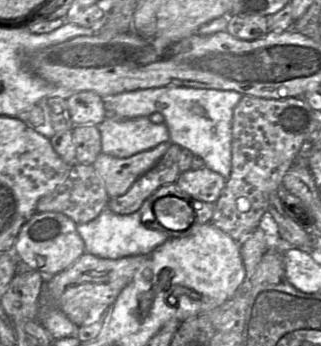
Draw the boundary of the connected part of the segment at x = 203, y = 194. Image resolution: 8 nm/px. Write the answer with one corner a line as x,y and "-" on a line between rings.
204,166
198,170
180,172
175,185
184,193
203,202
215,203
226,180
219,173

